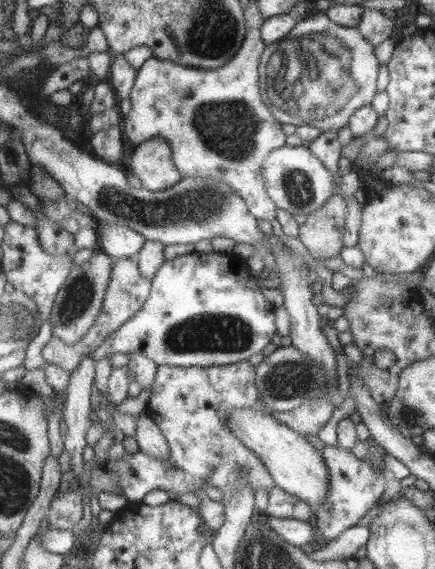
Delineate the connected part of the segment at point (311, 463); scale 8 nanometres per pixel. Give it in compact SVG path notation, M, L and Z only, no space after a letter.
M252 408L234 410L226 423L232 435L263 461L275 487L306 502L312 512L324 501L329 490L328 470L322 454L307 442L304 435Z

